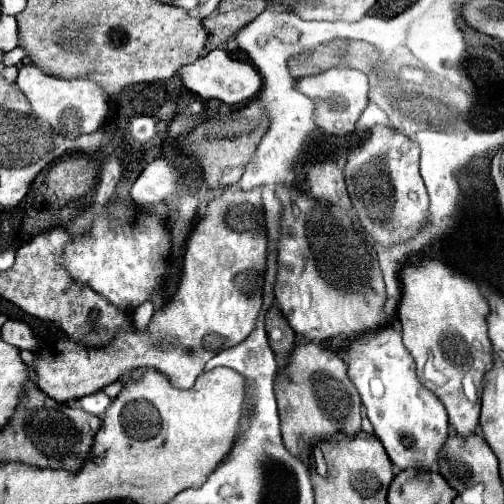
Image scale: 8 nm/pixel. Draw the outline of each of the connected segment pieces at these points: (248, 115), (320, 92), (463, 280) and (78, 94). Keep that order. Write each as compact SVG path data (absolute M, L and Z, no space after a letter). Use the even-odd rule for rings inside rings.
M252 100L250 106L246 106L244 110L238 110L230 116L220 114L208 122L198 124L186 138L180 138L178 144L182 146L182 150L194 154L194 158L202 166L204 182L210 188L224 188L240 180L246 164L254 158L256 146L260 144L268 126L270 126L270 120L264 106L258 100Z
M338 66L316 76L306 76L298 80L296 88L300 88L302 94L306 94L316 102L316 122L326 134L334 134L334 136L352 134L360 114L368 106L368 76L354 68Z
M424 258L420 264L408 264L402 276L404 300L400 302L398 320L404 328L404 346L416 360L420 384L440 398L448 410L452 428L466 438L474 434L480 424L480 404L464 396L462 378L472 368L474 358L486 364L494 362L486 324L490 306L470 278L450 270L440 260Z
M26 64L20 68L16 86L24 92L30 106L34 108L34 116L48 122L52 130L56 130L58 134L70 140L88 132L96 132L108 114L108 102L106 102L104 90L96 82L86 80L86 78L84 80L54 78L54 76L40 72L40 68L36 68L34 64Z

